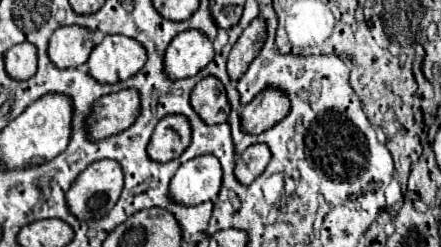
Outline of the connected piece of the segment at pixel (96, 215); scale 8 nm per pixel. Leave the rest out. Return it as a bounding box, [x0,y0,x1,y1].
[66,159,122,221]

